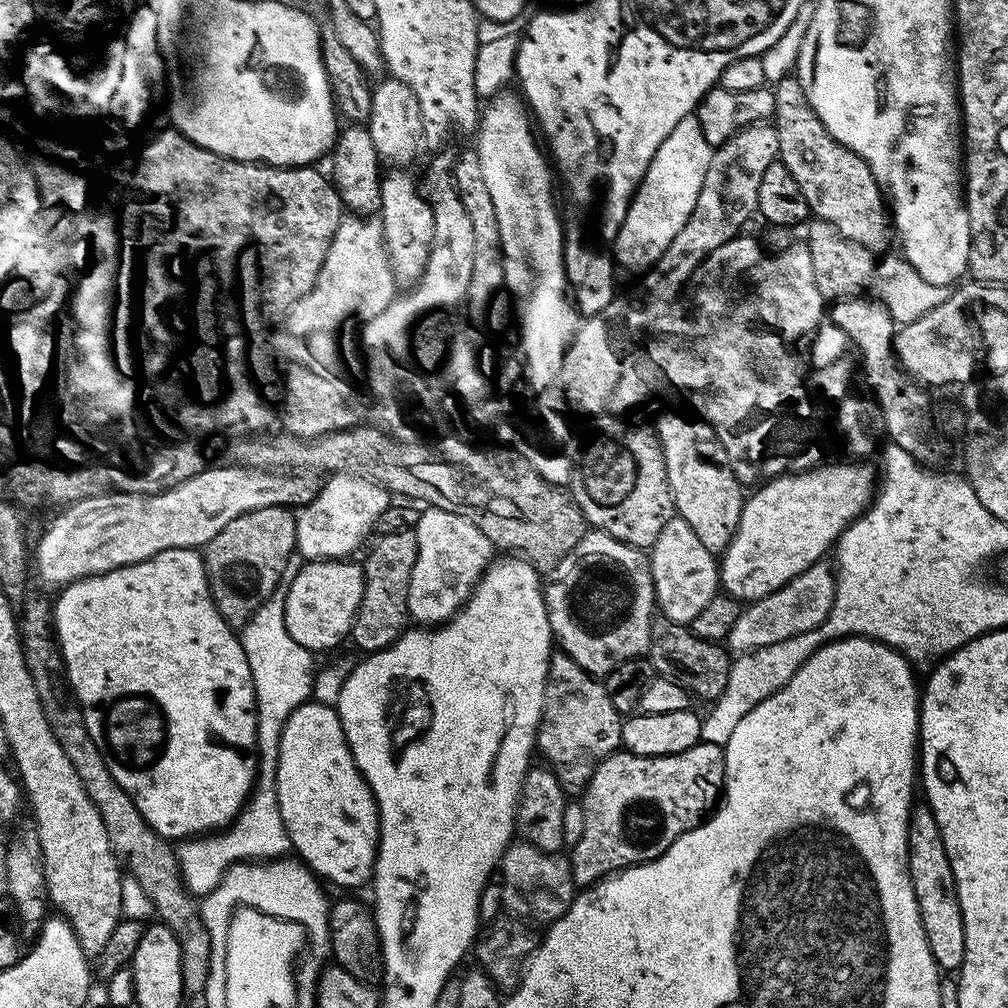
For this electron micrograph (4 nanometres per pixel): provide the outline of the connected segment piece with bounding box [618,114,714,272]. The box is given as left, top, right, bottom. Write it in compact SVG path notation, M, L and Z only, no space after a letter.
M692 114L684 116L682 122L670 130L662 146L658 146L655 161L646 170L643 180L639 181L624 219L624 229L620 231L618 259L627 271L628 268L632 272L655 269L667 257L668 247L674 238L678 238L682 226L686 226L686 218L690 218L698 202L698 190L702 190L708 157L713 151L713 145L706 142L702 126Z

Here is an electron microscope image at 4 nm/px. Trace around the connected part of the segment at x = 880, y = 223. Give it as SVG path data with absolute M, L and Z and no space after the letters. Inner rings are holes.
M790 75L775 84L774 91L776 93L774 127L780 147L778 160L786 164L801 186L806 202L811 208L811 215L817 220L830 222L842 234L846 234L846 238L854 242L862 242L862 246L866 246L871 252L887 253L892 248L890 247L892 240L894 244L894 220L886 203L886 193L880 187L870 166L858 154L854 154L854 150L850 150L845 144L834 139L826 130L826 126L822 126L818 114L814 114L814 110L808 105L805 85L795 75Z

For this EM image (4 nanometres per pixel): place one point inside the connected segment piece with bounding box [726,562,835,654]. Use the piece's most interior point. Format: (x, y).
(800, 605)

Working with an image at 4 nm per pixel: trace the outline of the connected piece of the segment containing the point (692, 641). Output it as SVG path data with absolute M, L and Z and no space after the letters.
M663 618L653 619L646 656L652 663L653 673L680 684L695 699L697 696L700 700L714 702L722 690L726 690L729 653L717 641L703 640L702 637L693 635L688 626Z

